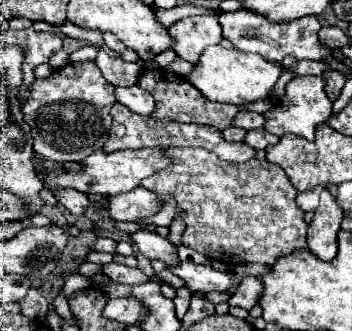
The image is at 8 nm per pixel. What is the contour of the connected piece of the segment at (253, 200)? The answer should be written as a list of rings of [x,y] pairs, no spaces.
[[[169,148],[167,154],[175,158],[175,166],[167,166],[167,170],[145,178],[143,188],[157,194],[161,204],[167,202],[167,196],[173,196],[177,202],[177,214],[181,214],[185,220],[183,246],[229,266],[245,262],[273,264],[277,258],[291,254],[295,248],[307,246],[307,224],[303,220],[303,210],[295,204],[297,190],[285,176],[283,168],[257,158],[243,164],[231,164],[203,148]]]

